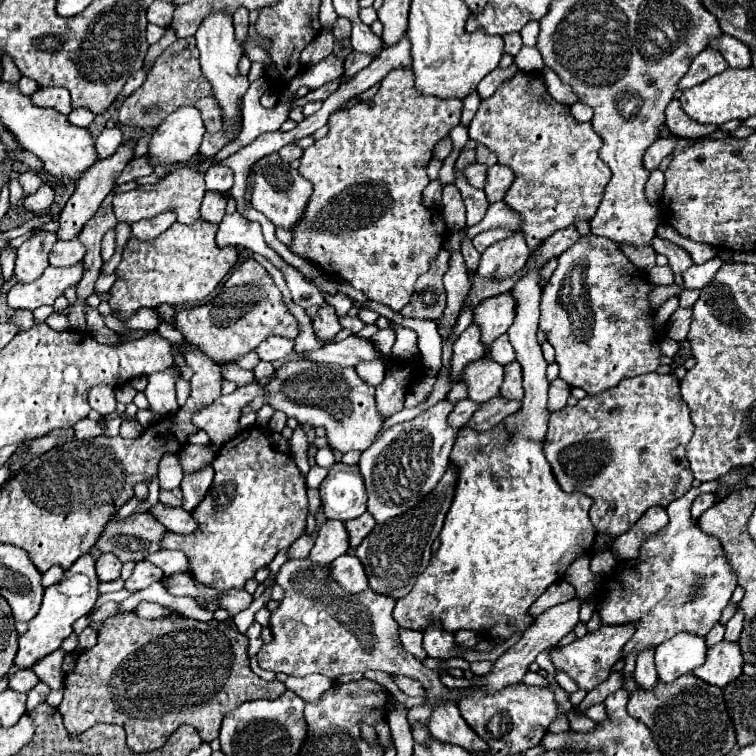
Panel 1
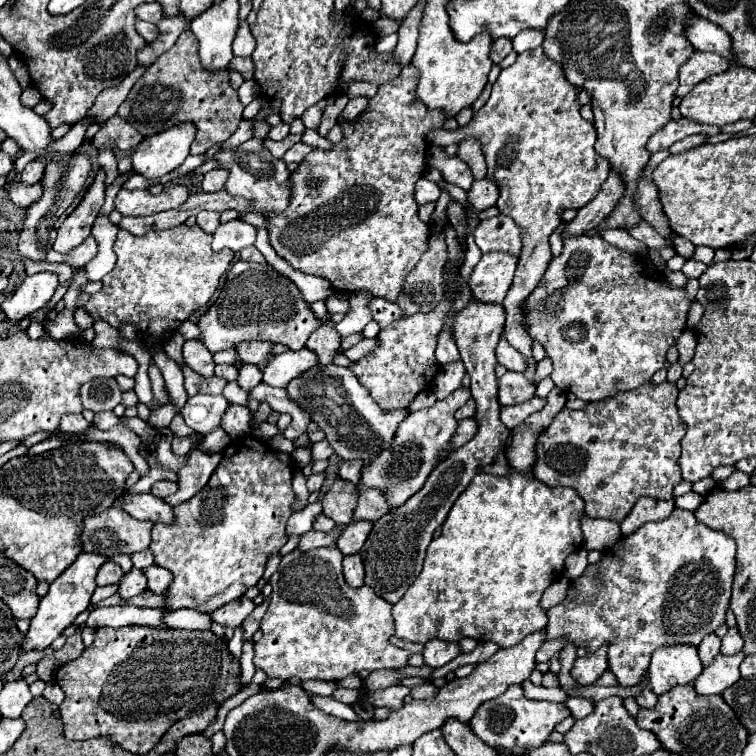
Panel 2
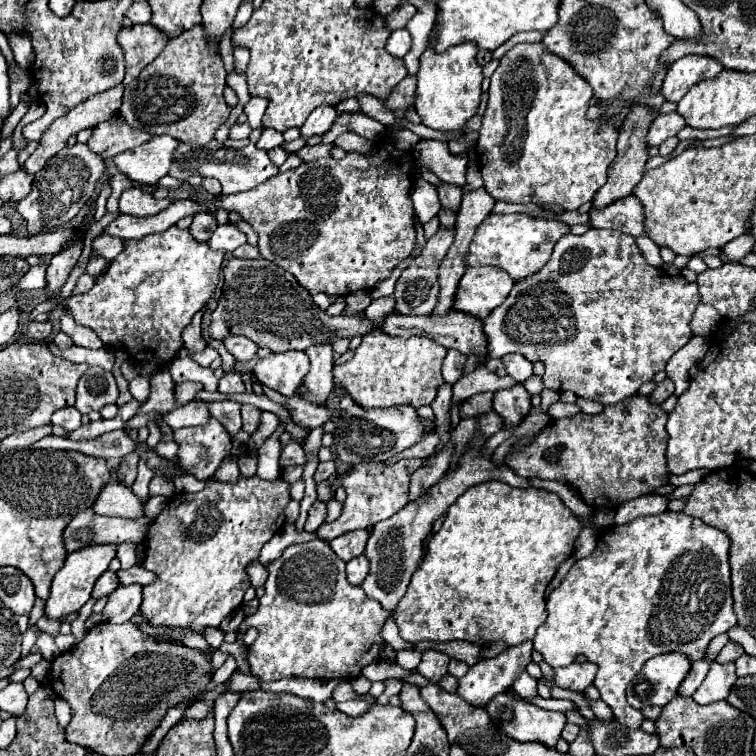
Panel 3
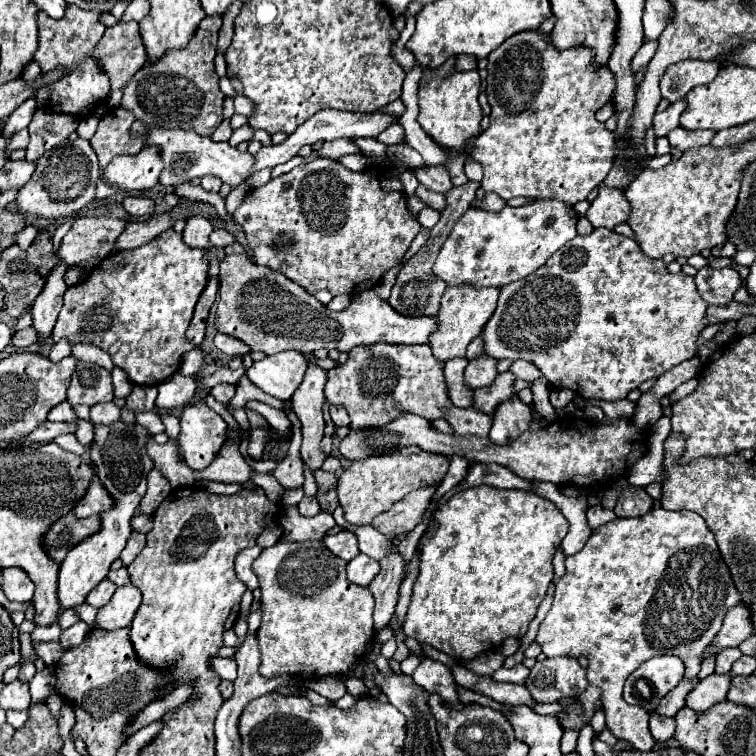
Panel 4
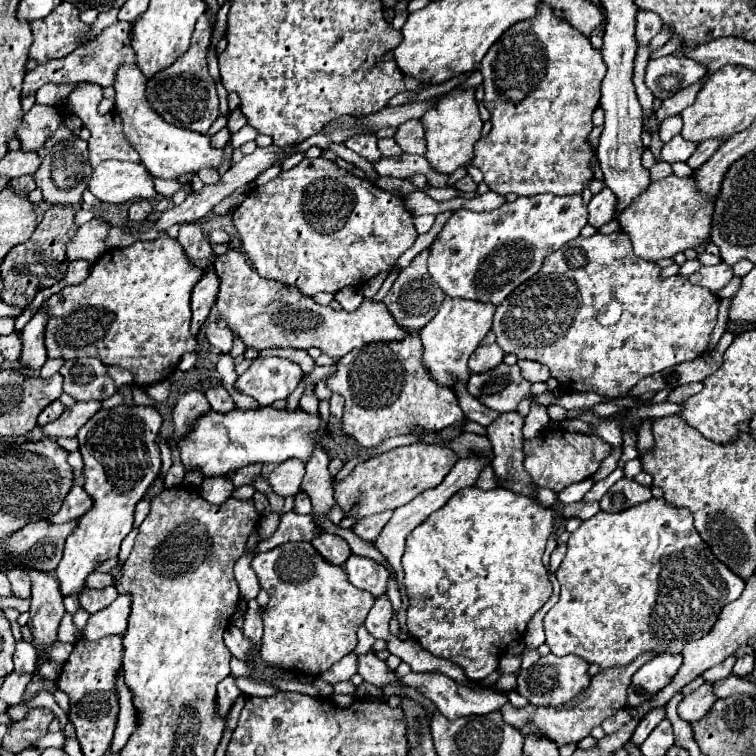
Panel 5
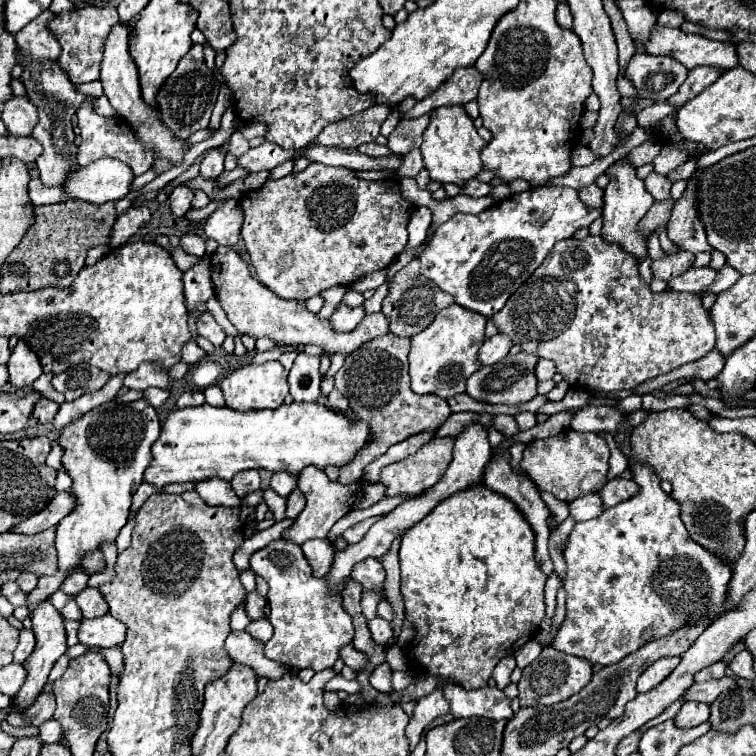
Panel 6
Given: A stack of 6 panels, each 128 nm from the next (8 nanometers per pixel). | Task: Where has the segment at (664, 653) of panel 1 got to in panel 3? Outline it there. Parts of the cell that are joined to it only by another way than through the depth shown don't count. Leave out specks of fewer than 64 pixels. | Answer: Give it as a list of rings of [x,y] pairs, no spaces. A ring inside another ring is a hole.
[[[682,654],[654,656],[628,686],[628,702],[634,708],[666,706],[676,696],[690,666],[692,664]]]

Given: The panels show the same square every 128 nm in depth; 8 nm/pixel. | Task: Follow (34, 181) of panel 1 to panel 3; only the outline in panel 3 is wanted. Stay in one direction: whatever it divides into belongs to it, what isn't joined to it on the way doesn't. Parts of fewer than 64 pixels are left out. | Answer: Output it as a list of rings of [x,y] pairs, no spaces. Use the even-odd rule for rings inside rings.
[[[118,84],[118,86],[114,86],[114,88],[106,90],[106,92],[98,94],[98,96],[88,98],[88,100],[86,100],[86,102],[82,102],[80,106],[72,108],[66,116],[62,116],[62,118],[54,120],[54,122],[50,124],[48,132],[44,132],[44,136],[40,136],[40,144],[38,144],[38,148],[34,150],[34,154],[26,160],[24,170],[26,170],[26,172],[30,172],[30,174],[36,174],[38,170],[42,170],[42,168],[44,168],[44,164],[46,164],[46,160],[48,160],[48,158],[52,158],[58,150],[62,150],[62,148],[66,146],[66,142],[68,142],[68,138],[70,138],[70,136],[76,136],[76,134],[78,134],[80,130],[84,130],[84,128],[94,128],[96,124],[100,124],[100,122],[104,122],[104,120],[112,118],[114,114],[118,114],[118,108],[120,108],[120,104],[122,104],[122,90],[124,90],[124,86],[122,86],[122,84]]]

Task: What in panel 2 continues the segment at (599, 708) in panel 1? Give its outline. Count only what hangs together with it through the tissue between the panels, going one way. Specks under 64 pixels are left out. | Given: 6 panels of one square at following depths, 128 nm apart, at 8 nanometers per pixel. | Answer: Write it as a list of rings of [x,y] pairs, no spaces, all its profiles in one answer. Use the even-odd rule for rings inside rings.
[[[570,696],[570,698],[566,698],[566,708],[570,710],[570,714],[572,714],[572,718],[586,718],[592,710],[594,710],[594,704],[592,704],[592,700],[586,700],[586,698],[580,698],[580,696]]]

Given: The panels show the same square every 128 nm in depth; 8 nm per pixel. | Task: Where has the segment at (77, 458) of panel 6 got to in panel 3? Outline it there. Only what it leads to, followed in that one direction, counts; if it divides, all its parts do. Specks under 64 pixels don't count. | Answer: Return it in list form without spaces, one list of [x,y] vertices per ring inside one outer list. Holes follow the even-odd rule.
[[[92,544],[88,548],[80,548],[66,556],[64,566],[58,570],[52,582],[50,598],[46,600],[46,616],[52,620],[60,620],[62,616],[80,610],[94,588],[94,582],[108,570],[112,558],[116,558],[116,544]]]

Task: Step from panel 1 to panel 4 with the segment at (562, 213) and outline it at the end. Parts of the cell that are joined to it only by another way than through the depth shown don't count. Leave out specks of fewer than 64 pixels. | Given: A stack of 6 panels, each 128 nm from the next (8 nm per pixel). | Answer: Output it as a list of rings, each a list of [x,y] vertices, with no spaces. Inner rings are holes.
[[[518,32],[492,50],[488,56],[488,102],[492,106],[490,128],[484,130],[470,152],[470,158],[484,168],[482,188],[496,192],[504,200],[514,196],[532,199],[558,199],[574,206],[585,200],[614,164],[614,134],[604,128],[594,114],[610,102],[614,92],[614,76],[608,68],[592,68],[592,52],[588,48],[566,48],[558,52],[550,36],[532,32]],[[646,40],[646,42],[642,44],[642,48],[640,48],[640,50],[636,52],[636,56],[634,56],[634,62],[632,62],[634,66],[632,66],[632,70],[638,72],[640,68],[644,68],[644,66],[652,60],[656,48],[658,48],[658,42],[654,42],[654,40]],[[478,486],[478,488],[470,488],[464,490],[460,494],[454,494],[446,504],[442,504],[436,512],[434,512],[434,524],[428,530],[428,534],[424,534],[424,538],[420,538],[418,544],[418,578],[414,582],[412,588],[412,602],[404,620],[404,634],[410,638],[416,638],[418,642],[430,642],[432,647],[436,648],[444,654],[448,654],[453,658],[460,660],[474,660],[476,656],[480,656],[482,652],[488,650],[496,650],[500,648],[500,644],[514,636],[514,638],[522,638],[528,630],[528,624],[534,620],[536,610],[540,606],[540,602],[546,596],[546,590],[550,586],[552,580],[552,556],[556,552],[556,544],[562,542],[562,538],[568,532],[568,520],[562,516],[562,512],[546,498],[534,494],[534,492],[524,492],[524,490],[496,490],[490,486]]]

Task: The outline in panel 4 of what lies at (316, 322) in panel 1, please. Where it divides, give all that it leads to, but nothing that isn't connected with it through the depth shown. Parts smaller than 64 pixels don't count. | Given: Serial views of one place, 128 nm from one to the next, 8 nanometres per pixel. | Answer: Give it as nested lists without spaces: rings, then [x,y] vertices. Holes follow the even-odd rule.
[[[308,364],[304,382],[292,396],[292,410],[296,412],[302,424],[302,460],[310,466],[312,472],[322,468],[324,460],[328,458],[322,448],[320,440],[324,436],[324,418],[322,418],[322,404],[324,404],[324,384],[326,384],[326,370],[320,366]]]

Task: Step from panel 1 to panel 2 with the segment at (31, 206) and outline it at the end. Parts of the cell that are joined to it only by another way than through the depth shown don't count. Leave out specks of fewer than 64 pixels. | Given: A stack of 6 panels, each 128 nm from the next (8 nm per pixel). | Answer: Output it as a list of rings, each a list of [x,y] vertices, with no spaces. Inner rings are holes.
[[[12,182],[12,184],[6,188],[6,194],[8,194],[8,198],[10,198],[16,206],[26,208],[26,206],[30,206],[32,202],[36,202],[36,200],[40,198],[42,186],[40,186],[40,184],[28,186],[28,184],[22,184],[22,182]]]

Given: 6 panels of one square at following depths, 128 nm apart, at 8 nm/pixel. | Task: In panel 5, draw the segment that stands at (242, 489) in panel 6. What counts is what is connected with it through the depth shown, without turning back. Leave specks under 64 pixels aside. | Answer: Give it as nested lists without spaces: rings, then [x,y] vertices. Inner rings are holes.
[[[250,464],[250,466],[244,466],[238,472],[234,472],[234,476],[232,476],[234,488],[244,486],[244,484],[252,484],[254,478],[260,474],[260,470],[262,470],[262,464]]]

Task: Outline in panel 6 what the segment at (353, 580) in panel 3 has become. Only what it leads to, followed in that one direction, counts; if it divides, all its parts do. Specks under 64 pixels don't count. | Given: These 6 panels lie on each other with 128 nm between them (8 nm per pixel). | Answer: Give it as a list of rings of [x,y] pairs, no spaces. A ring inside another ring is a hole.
[[[366,558],[362,562],[358,562],[352,570],[352,578],[364,588],[364,590],[376,590],[382,592],[382,584],[384,584],[384,568],[380,564],[378,558]]]

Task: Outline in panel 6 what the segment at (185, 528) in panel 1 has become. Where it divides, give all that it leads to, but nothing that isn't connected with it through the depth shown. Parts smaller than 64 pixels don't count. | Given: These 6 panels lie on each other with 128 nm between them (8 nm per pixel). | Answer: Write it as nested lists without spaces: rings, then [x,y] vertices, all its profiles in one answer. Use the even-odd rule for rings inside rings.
[[[58,492],[50,504],[36,512],[34,516],[30,516],[28,520],[22,520],[20,524],[16,524],[16,528],[10,528],[10,532],[18,532],[18,534],[40,534],[48,528],[54,528],[68,512],[72,512],[76,500],[70,492]]]

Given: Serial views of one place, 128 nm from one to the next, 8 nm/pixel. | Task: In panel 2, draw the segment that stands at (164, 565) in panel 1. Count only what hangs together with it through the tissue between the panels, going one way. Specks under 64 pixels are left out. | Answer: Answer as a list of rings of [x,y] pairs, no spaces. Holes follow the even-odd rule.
[[[146,548],[142,552],[134,552],[130,558],[132,558],[134,568],[140,568],[140,570],[146,568],[146,566],[150,566],[150,564],[154,564],[154,554],[152,554],[150,548]]]

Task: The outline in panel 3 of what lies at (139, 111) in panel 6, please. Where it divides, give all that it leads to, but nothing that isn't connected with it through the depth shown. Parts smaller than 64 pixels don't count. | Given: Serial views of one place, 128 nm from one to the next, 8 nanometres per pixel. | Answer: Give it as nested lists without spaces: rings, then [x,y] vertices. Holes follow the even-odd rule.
[[[212,140],[202,148],[196,148],[192,144],[182,144],[178,142],[176,148],[176,156],[172,160],[172,166],[168,170],[168,176],[186,182],[188,180],[188,170],[190,172],[198,172],[200,176],[212,176],[216,180],[220,180],[222,184],[222,194],[238,194],[244,192],[248,188],[254,188],[258,184],[262,184],[266,180],[266,176],[276,176],[278,168],[270,162],[268,152],[266,150],[258,150],[254,142],[250,140],[226,140],[224,144]]]

